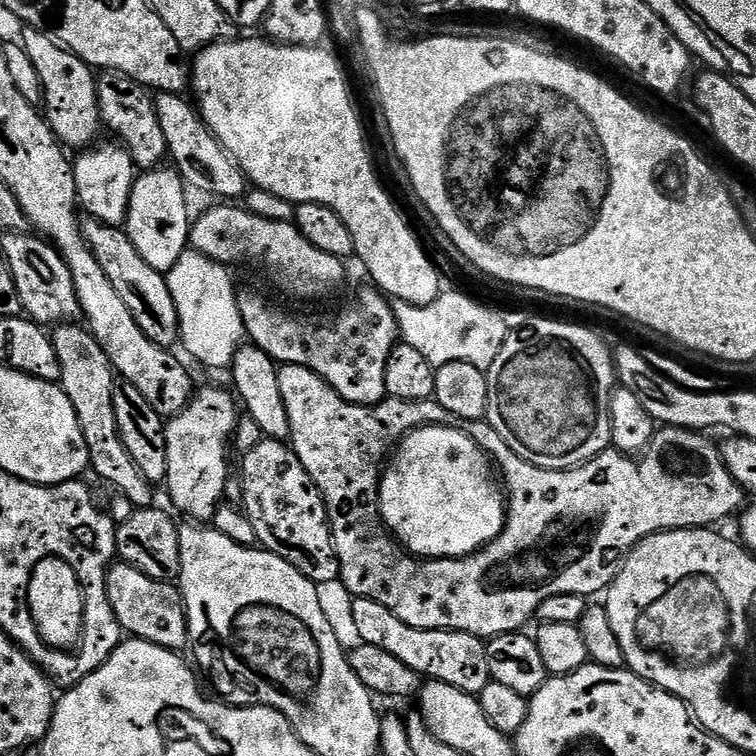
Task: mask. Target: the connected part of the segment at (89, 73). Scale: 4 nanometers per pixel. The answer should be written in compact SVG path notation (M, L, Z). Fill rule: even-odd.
M25 27L23 31L24 49L26 54L30 54L30 62L34 62L34 70L38 70L42 115L48 127L61 145L69 149L76 148L75 150L87 149L97 139L95 136L102 132L93 69L64 45L56 43L47 32L39 32L37 28L30 27Z

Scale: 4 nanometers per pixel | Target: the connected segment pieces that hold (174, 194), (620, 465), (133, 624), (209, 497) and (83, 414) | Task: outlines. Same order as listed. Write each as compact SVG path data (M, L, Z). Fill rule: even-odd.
M161 166L151 170L144 170L139 173L132 187L130 194L130 206L128 207L128 219L126 221L126 231L130 242L134 242L134 250L154 266L154 270L167 274L182 258L182 254L189 251L190 241L190 221L187 218L185 199L183 197L183 188L185 182L183 176L172 166Z
M282 364L279 365L279 369L278 390L282 390L282 402L286 402L286 414L290 418L290 447L295 452L296 457L302 462L302 466L306 466L310 478L316 483L322 498L326 502L328 525L332 527L332 541L334 542L334 550L336 551L338 566L340 567L339 583L341 585L344 584L345 590L350 594L349 597L378 602L382 606L386 606L386 610L390 610L398 618L402 618L402 622L406 622L415 628L442 628L450 632L469 632L471 636L481 638L501 636L507 632L519 632L525 627L523 624L531 616L533 619L539 613L542 602L546 602L546 598L554 598L554 594L574 594L575 596L592 598L591 596L595 592L603 593L615 578L618 571L617 565L623 561L627 553L631 552L647 536L653 536L656 532L672 532L675 528L707 528L709 526L716 526L719 520L724 520L727 516L734 515L733 517L735 517L746 504L746 493L738 482L734 482L730 470L726 470L724 459L720 457L719 447L715 443L712 445L704 437L707 435L701 434L696 430L661 427L652 435L651 445L647 449L646 455L643 457L645 460L641 464L636 461L639 459L633 458L631 455L609 450L598 453L592 460L587 460L585 464L579 464L577 468L539 468L522 458L518 458L518 454L514 454L514 450L510 450L510 446L506 446L506 442L502 442L498 430L494 430L494 426L490 426L487 419L463 420L447 412L434 398L431 400L393 400L385 398L379 404L371 406L351 404L340 397L323 378L318 374L314 374L314 370L306 370L306 366ZM426 424L443 424L446 428L457 428L459 432L466 433L482 451L488 453L489 457L494 461L499 475L502 477L502 488L506 493L504 529L491 542L485 544L480 551L472 553L471 556L458 556L450 560L417 558L400 547L392 533L385 526L384 519L380 517L382 465L385 463L389 453L393 451L394 445L397 442L403 440L415 428L423 428Z
M123 562L113 563L109 567L105 582L110 606L114 606L114 618L118 618L121 629L129 637L173 650L183 649L188 644L184 599L175 583L150 578Z
M227 387L200 388L193 391L191 400L182 411L171 417L164 425L166 438L166 478L164 484L168 488L168 496L172 499L171 507L192 522L208 522L216 515L216 509L221 507L224 487L228 484L228 450L233 439L236 421L238 419L238 400Z
M65 322L51 333L51 337L52 345L58 354L58 362L60 363L58 383L64 389L66 398L70 398L70 406L74 406L74 414L78 414L78 426L82 426L82 438L86 438L86 450L88 451L88 463L91 471L93 473L96 471L106 483L113 484L132 503L133 509L149 507L153 503L153 485L149 484L134 466L134 462L120 437L118 422L114 418L114 386L116 380L114 379L112 363L108 361L102 346L98 346L98 342L92 337L92 333L88 331L87 327L81 326L79 323Z

